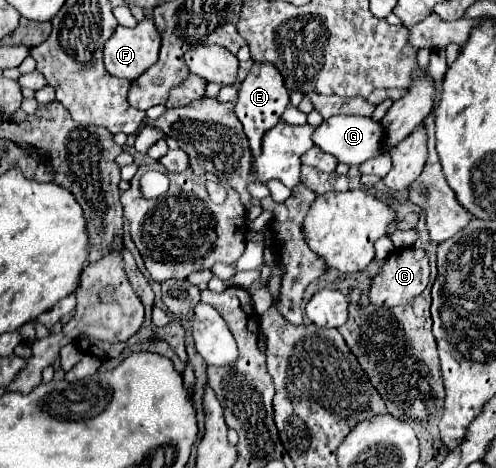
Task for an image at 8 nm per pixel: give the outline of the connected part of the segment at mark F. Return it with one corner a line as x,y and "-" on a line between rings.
151,20
139,22
135,28
117,26
105,44
105,68
117,78
137,80
157,62
161,36

